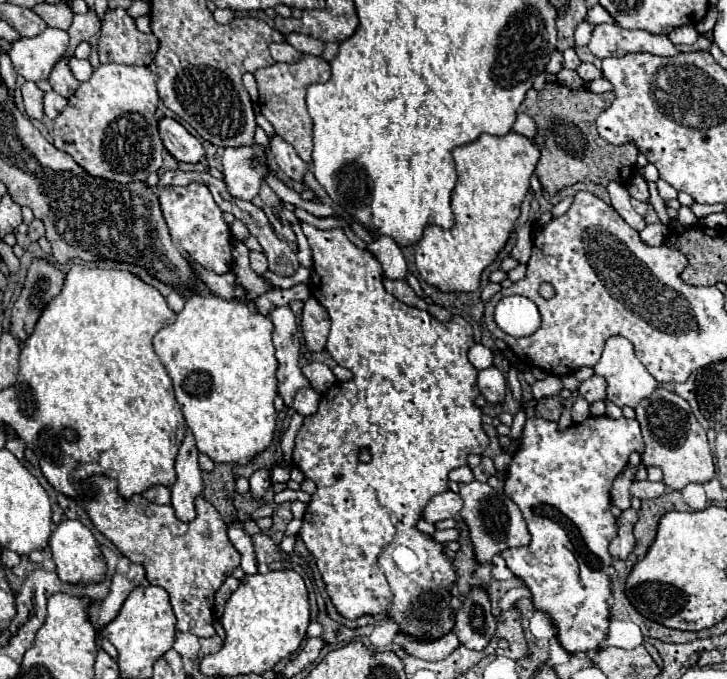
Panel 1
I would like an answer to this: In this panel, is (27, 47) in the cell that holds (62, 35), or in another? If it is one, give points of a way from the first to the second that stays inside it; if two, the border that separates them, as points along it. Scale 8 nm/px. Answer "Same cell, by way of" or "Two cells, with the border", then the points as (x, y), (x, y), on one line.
Same cell, by way of (44, 44)

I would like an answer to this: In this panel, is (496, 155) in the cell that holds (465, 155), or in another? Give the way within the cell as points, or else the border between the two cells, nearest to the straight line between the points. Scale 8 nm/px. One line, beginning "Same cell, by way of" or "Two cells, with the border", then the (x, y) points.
Same cell, by way of (480, 155)

